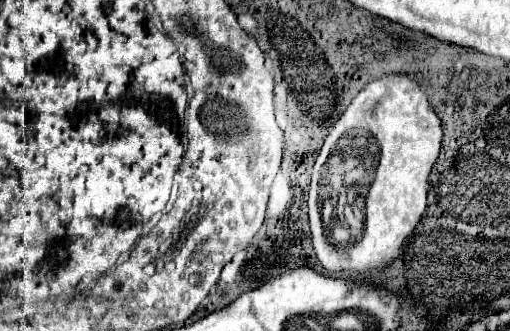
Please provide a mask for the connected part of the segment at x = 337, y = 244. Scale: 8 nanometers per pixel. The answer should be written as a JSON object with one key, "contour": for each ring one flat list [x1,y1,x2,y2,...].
{"contour":[[386,75,368,83,338,119,326,137,312,171,308,215,312,243,320,265,336,275,364,275,368,269,388,265,412,235,422,213,426,211,428,175,438,159,442,143,442,127,432,111,426,93,406,75]]}

